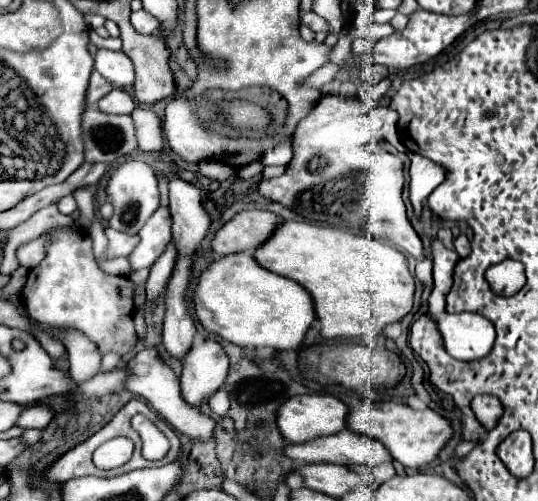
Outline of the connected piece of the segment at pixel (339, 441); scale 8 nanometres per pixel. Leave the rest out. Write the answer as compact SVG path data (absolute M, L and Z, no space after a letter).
M344 429L336 435L320 437L304 445L288 443L284 453L298 463L324 461L324 463L338 463L346 467L350 465L374 467L392 461L392 455L388 453L388 449L384 449L382 443L378 443L368 435L352 433L350 429Z

